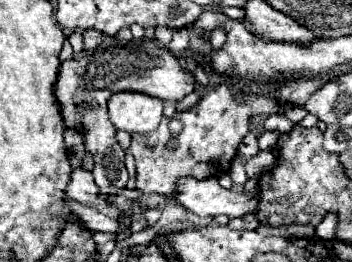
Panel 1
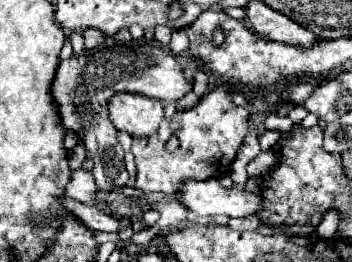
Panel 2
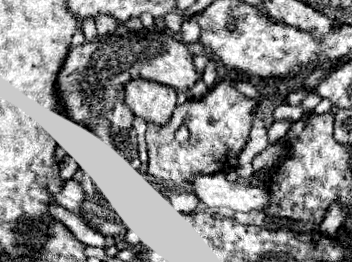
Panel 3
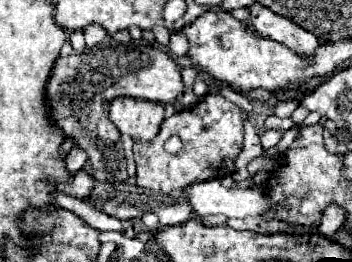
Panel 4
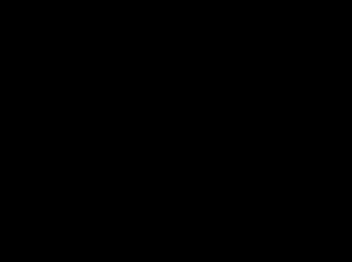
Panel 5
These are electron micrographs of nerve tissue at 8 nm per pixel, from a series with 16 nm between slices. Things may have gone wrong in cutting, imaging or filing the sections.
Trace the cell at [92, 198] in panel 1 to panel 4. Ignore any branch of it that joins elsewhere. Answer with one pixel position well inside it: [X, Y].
[81, 186]

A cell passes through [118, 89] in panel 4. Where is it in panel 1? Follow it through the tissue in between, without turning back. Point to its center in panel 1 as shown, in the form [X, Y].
[85, 84]

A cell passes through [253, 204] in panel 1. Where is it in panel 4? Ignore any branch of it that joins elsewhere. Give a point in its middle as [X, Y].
[208, 198]

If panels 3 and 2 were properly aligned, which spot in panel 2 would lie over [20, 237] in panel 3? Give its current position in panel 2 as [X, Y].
[27, 230]

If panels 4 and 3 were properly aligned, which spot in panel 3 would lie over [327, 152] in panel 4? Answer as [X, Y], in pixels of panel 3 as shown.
[336, 142]

